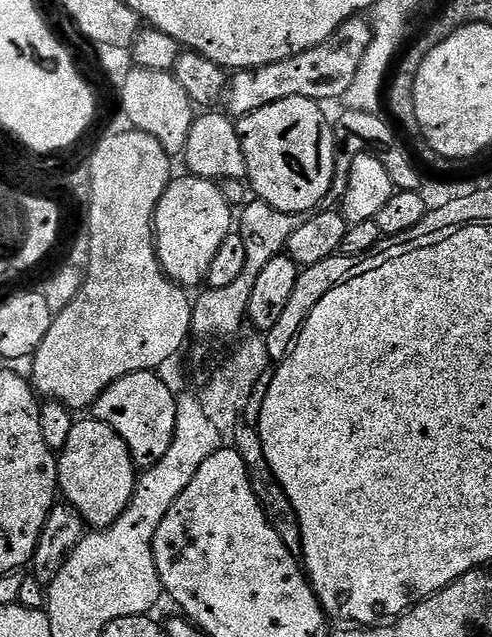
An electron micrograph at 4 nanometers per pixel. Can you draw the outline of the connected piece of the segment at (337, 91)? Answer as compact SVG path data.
M365 17L350 18L327 42L316 44L316 48L308 52L300 52L276 64L261 66L258 70L231 73L228 78L228 89L224 94L224 106L227 106L225 109L229 117L237 120L276 100L292 96L315 100L341 99L348 92L348 88L352 88L352 80L356 80L360 60L364 60L364 52L368 52L371 29L371 23Z

